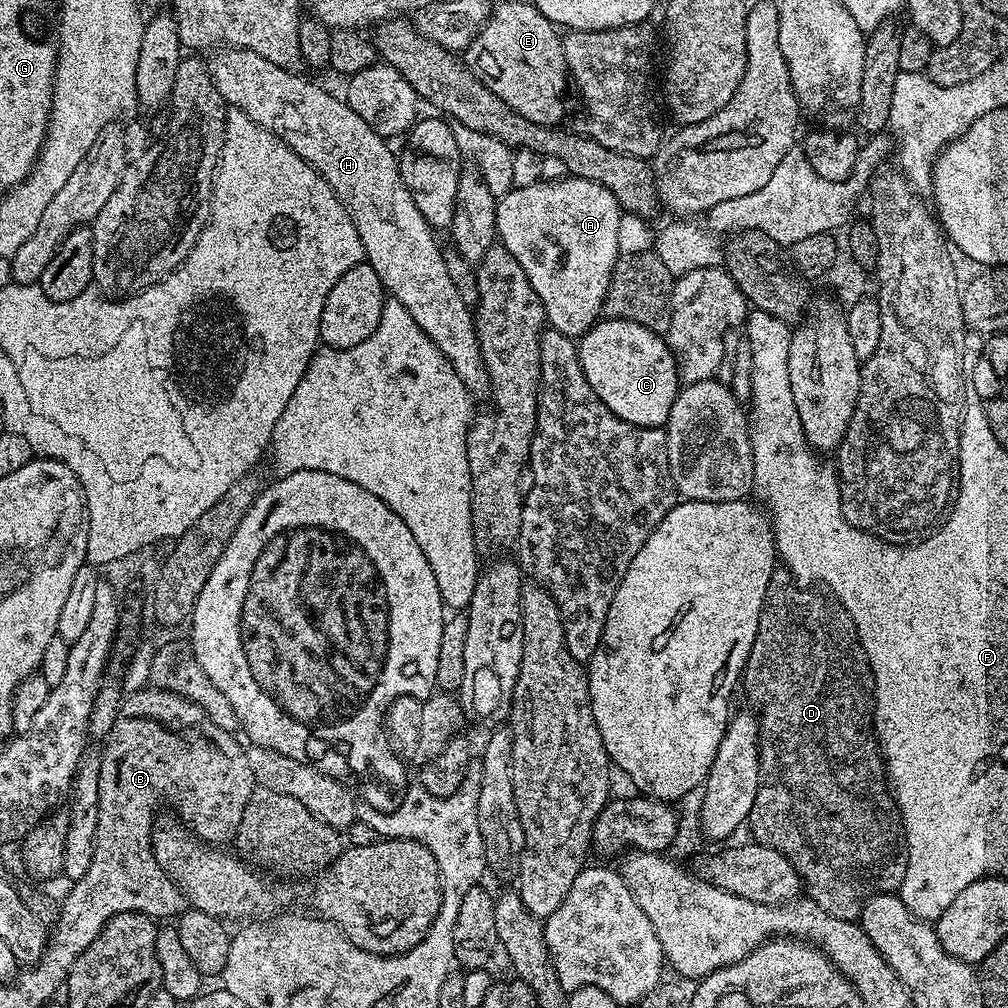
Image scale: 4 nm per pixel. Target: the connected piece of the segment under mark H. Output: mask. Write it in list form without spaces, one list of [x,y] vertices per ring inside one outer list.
[[[224,46],[212,54],[208,69],[225,105],[238,109],[286,142],[327,182],[350,214],[350,222],[354,222],[354,230],[362,238],[365,261],[378,274],[385,293],[410,310],[410,318],[442,350],[469,394],[487,397],[492,390],[490,374],[486,362],[482,362],[473,309],[450,279],[444,252],[436,245],[437,233],[416,209],[400,177],[397,153],[388,149],[389,141],[362,122],[341,97],[339,100],[311,84],[300,72],[282,70],[282,66],[266,62],[254,50]]]

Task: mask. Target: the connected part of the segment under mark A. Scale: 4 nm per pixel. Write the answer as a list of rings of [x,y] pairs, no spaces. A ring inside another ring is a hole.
[[[567,175],[562,180],[542,179],[534,185],[512,187],[505,196],[495,201],[495,208],[499,243],[510,250],[510,254],[518,258],[518,266],[526,270],[526,278],[530,278],[530,286],[534,286],[534,294],[538,294],[544,307],[545,321],[567,336],[585,336],[601,319],[610,274],[621,257],[618,222],[622,209],[614,194],[598,182]]]

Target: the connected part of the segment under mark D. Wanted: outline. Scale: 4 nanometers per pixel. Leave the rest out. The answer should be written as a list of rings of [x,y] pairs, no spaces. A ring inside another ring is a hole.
[[[787,582],[788,584],[773,583],[768,589],[768,594],[765,599],[762,610],[760,611],[760,621],[758,622],[758,630],[754,638],[754,646],[750,646],[750,654],[748,659],[742,665],[744,671],[744,688],[748,691],[748,696],[754,703],[760,704],[758,709],[758,717],[760,723],[760,740],[759,740],[759,759],[760,759],[760,784],[757,787],[757,797],[754,798],[753,808],[749,812],[746,821],[746,828],[752,831],[751,839],[757,844],[765,844],[774,850],[778,850],[778,854],[782,854],[794,866],[794,870],[800,876],[802,881],[803,891],[808,892],[807,899],[811,903],[822,906],[822,910],[826,910],[826,914],[833,921],[850,920],[853,922],[859,921],[860,909],[865,900],[873,894],[882,892],[895,893],[902,886],[904,875],[906,874],[906,849],[902,843],[901,837],[898,835],[898,816],[894,811],[894,800],[890,795],[889,789],[886,787],[886,761],[881,753],[879,743],[876,739],[874,731],[874,700],[870,695],[870,669],[868,660],[864,656],[864,650],[860,647],[860,639],[856,637],[856,630],[852,627],[852,620],[849,618],[847,612],[840,607],[839,603],[833,602],[827,595],[819,596],[816,592],[808,592],[812,590],[805,590],[803,587],[797,586],[795,583]]]

